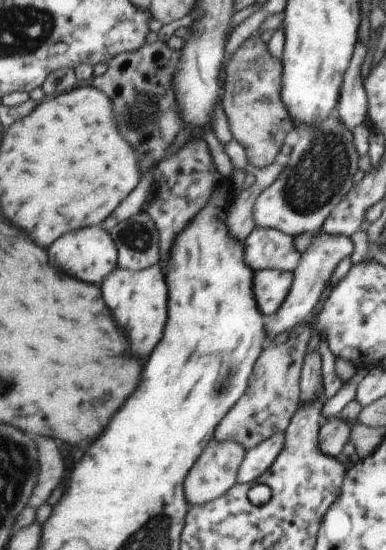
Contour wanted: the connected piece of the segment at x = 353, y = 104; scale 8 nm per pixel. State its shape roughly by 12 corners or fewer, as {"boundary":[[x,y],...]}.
{"boundary":[[358,43],[336,111],[350,131],[369,117],[362,81],[367,46]]}

